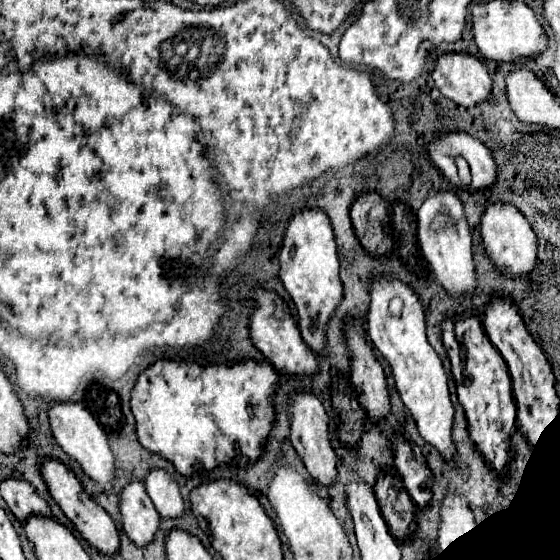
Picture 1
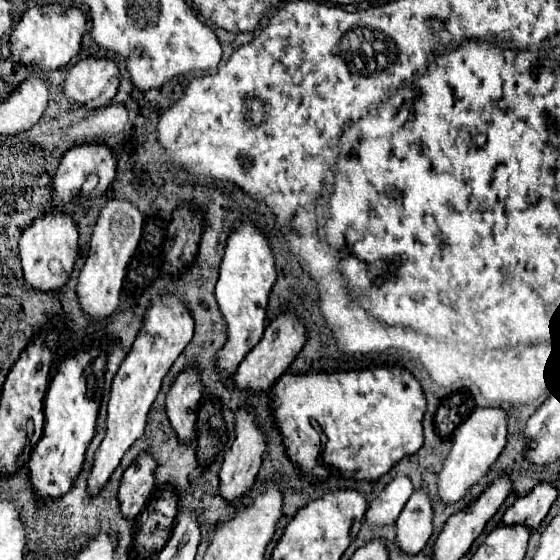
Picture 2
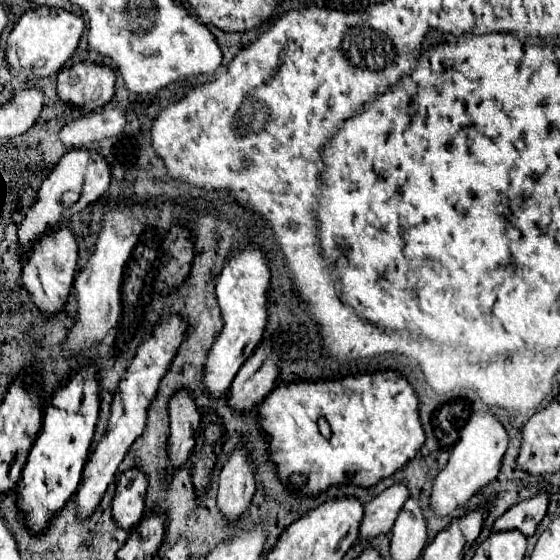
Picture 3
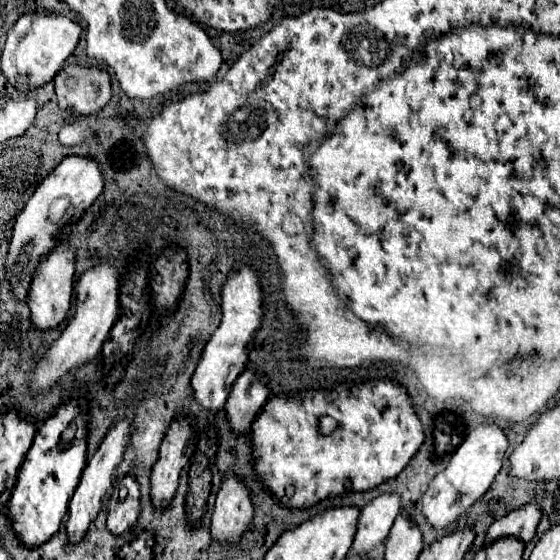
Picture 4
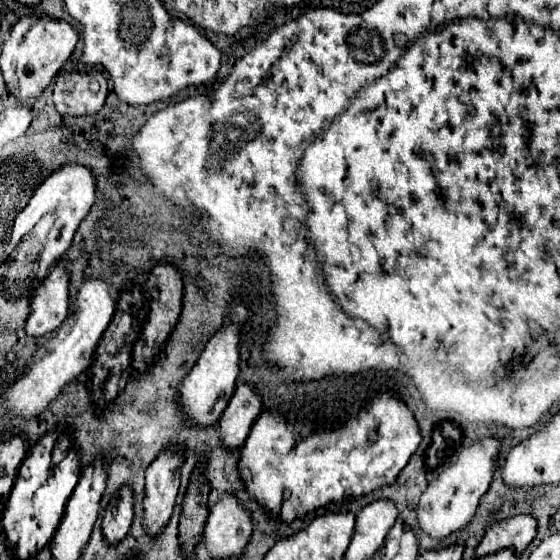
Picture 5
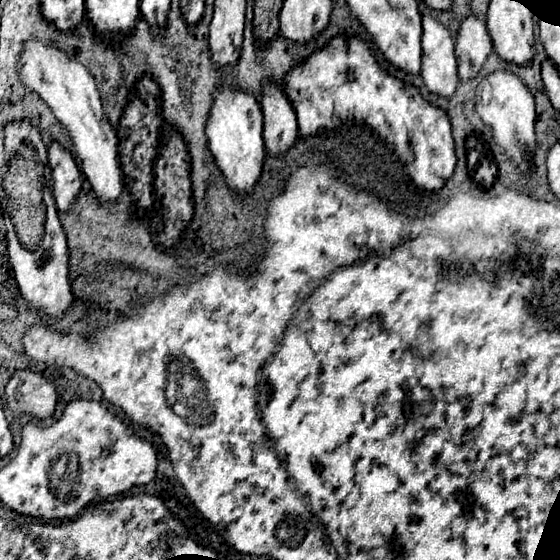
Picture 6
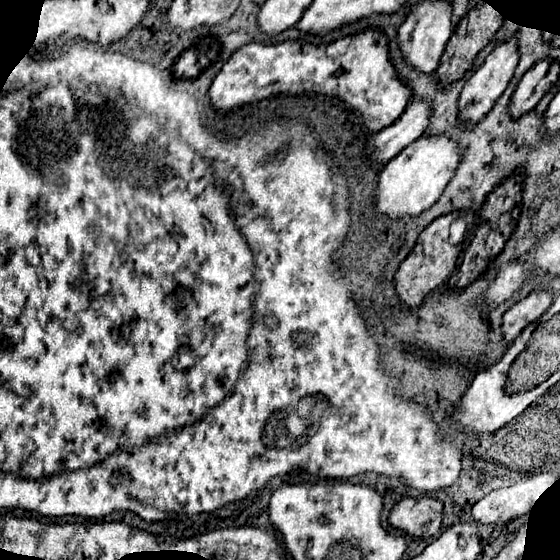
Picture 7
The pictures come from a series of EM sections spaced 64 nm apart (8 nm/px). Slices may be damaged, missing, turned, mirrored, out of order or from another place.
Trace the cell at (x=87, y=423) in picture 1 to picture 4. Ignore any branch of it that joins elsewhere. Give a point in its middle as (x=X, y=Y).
(x=475, y=464)

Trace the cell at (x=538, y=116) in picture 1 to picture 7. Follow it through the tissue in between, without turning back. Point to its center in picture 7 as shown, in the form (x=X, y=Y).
(x=508, y=503)

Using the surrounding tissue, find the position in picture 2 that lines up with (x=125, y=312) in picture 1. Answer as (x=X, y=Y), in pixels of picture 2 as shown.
(x=434, y=312)

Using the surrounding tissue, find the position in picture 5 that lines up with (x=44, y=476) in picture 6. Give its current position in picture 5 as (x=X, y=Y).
(x=113, y=24)

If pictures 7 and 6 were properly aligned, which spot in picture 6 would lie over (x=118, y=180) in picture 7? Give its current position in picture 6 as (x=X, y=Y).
(x=469, y=295)

